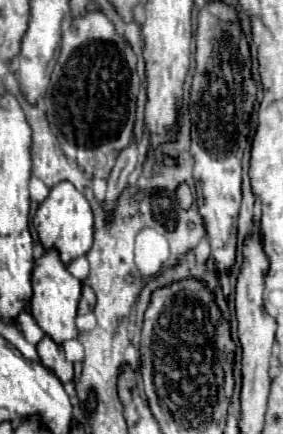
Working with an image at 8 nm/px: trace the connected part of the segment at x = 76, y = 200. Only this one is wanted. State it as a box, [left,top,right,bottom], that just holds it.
[33,181,93,265]

